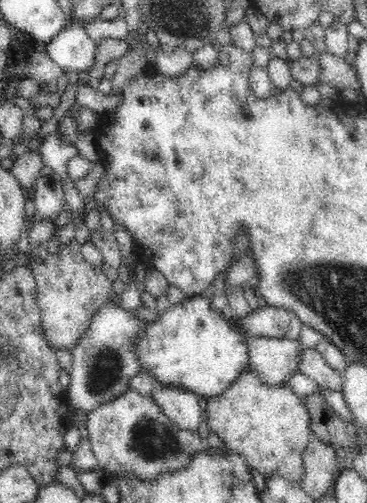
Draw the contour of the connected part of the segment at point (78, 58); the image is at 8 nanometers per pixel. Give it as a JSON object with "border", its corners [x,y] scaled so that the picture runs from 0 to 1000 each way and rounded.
{"border":[[[180,44],[180,52],[150,72],[147,82],[125,87],[125,105],[136,115],[177,143],[234,143],[256,131],[256,109],[262,107],[264,87],[245,78],[245,70],[229,54],[213,48]]]}

